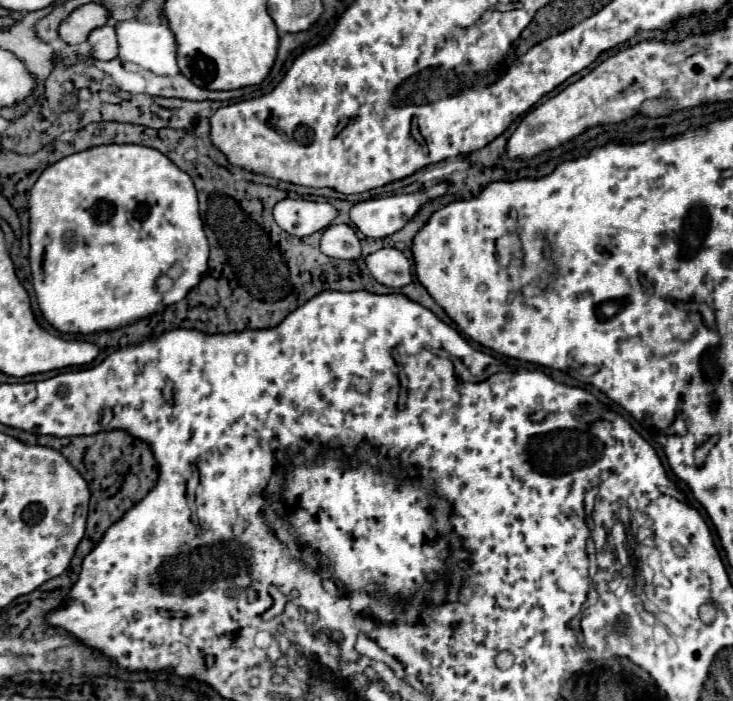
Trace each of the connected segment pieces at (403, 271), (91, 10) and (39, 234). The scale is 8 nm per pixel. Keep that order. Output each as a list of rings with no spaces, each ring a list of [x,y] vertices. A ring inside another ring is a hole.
[[[383,248],[371,254],[367,260],[367,268],[383,286],[401,288],[413,280],[409,258],[401,256],[401,252],[395,248]]]
[[[83,4],[73,10],[59,26],[59,36],[67,44],[81,44],[87,40],[93,28],[103,26],[109,20],[109,10],[101,4]]]
[[[95,146],[45,168],[29,196],[29,262],[43,318],[65,334],[95,334],[133,324],[183,300],[201,282],[209,260],[197,195],[189,174],[147,146]]]

